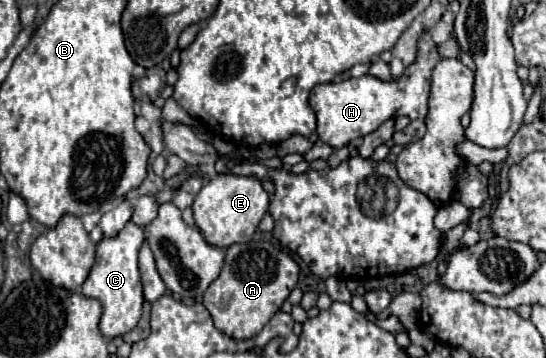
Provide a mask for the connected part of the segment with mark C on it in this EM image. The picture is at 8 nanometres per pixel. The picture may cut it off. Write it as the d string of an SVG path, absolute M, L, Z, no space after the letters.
M134 221L126 223L122 231L118 231L114 237L102 237L96 249L96 263L88 279L80 287L82 295L94 297L102 303L104 313L100 319L100 331L110 339L122 337L124 333L134 329L142 313L144 295L142 295L140 271L138 271L138 249L142 241L144 241L144 229L138 227Z

